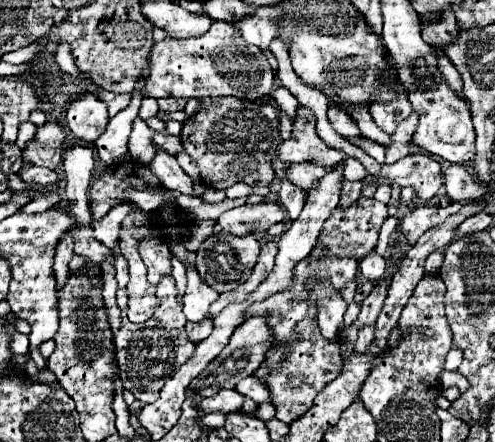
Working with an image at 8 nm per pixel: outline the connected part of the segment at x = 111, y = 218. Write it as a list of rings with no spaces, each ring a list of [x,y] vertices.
[[[120,204],[114,206],[100,222],[94,222],[94,238],[98,242],[102,242],[108,248],[116,248],[118,244],[118,230],[120,230],[120,222],[126,218],[126,214],[132,210],[132,206],[128,204]]]

